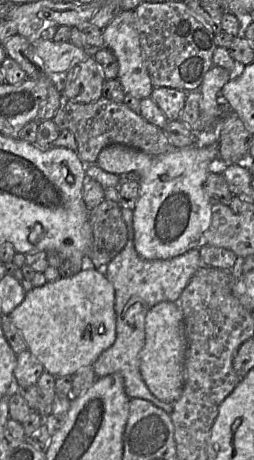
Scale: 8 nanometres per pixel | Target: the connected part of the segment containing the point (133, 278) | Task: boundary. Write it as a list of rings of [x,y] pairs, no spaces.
[[[122,208],[121,213],[128,229],[128,242],[104,268],[104,275],[115,290],[116,340],[110,348],[102,352],[92,366],[97,378],[111,374],[120,375],[125,393],[130,399],[147,400],[170,415],[174,405],[157,399],[150,392],[140,374],[140,355],[145,344],[146,315],[160,302],[177,302],[192,276],[199,269],[211,266],[204,266],[197,248],[166,260],[142,258],[136,252],[132,241],[132,211]]]

